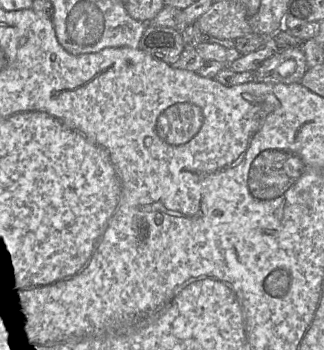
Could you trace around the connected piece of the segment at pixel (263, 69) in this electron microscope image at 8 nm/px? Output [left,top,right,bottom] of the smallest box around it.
[254,48,308,83]

